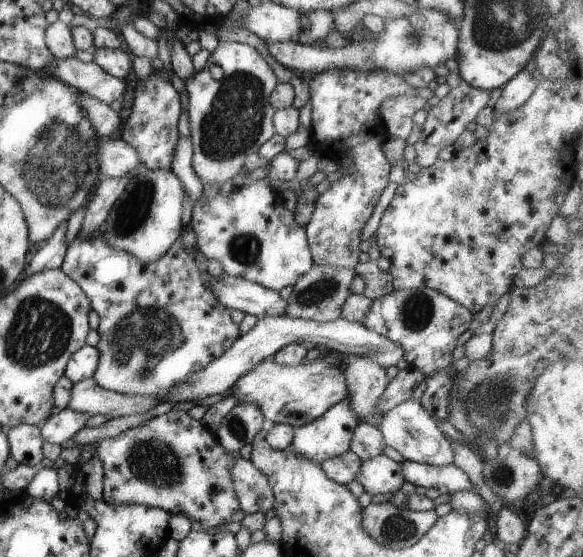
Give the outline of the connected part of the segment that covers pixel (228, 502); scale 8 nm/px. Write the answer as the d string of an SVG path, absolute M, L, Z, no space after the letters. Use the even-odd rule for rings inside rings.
M187 406L176 407L165 415L148 419L145 423L114 437L103 437L101 441L91 445L77 445L73 439L59 445L61 449L76 448L79 451L86 447L91 450L91 457L97 457L101 461L103 469L101 499L107 505L142 504L163 509L169 514L183 512L191 522L198 521L202 530L230 522L241 522L245 515L231 489L229 469L233 467L233 457L219 446L214 431L187 415Z

